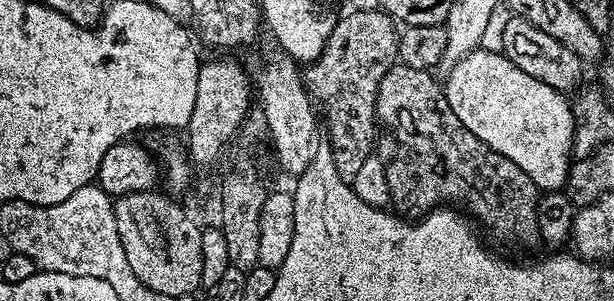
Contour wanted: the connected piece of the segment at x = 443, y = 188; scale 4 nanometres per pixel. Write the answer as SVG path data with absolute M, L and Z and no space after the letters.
M397 63L390 67L390 71L386 71L386 75L382 75L382 83L378 87L376 115L379 124L389 125L393 129L389 130L400 144L394 159L387 166L389 195L395 212L419 219L433 209L459 207L471 214L477 226L485 225L489 235L496 241L509 241L524 249L537 244L540 241L538 203L541 194L530 175L526 175L518 163L510 163L506 155L498 155L498 151L486 147L478 135L473 135L471 131L466 131L466 127L462 127L462 119L450 111L450 103L441 82L436 82L432 76L429 70Z

